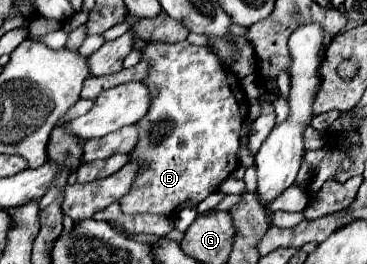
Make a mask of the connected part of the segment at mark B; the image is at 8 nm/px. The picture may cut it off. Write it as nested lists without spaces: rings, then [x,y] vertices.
[[[189,41],[179,43],[149,43],[141,51],[141,61],[149,63],[149,75],[143,79],[151,95],[151,107],[145,117],[137,121],[139,139],[131,161],[141,163],[137,179],[123,199],[119,199],[121,211],[127,215],[173,215],[175,211],[201,203],[209,193],[217,191],[219,185],[233,175],[237,169],[239,131],[247,117],[249,103],[241,91],[237,77],[227,71],[215,53],[207,47],[195,47]]]

